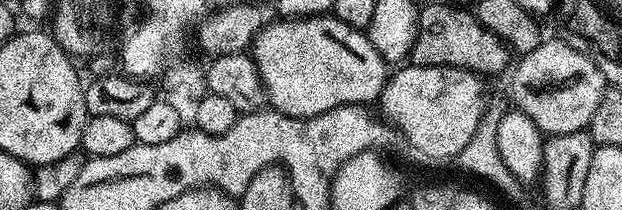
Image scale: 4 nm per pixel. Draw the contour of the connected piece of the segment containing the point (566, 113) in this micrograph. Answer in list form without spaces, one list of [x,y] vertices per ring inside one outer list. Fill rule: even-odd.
[[[546,39],[534,51],[523,54],[516,65],[516,74],[512,77],[512,97],[515,108],[523,110],[527,117],[539,127],[545,135],[566,135],[570,131],[587,130],[594,110],[602,99],[606,82],[602,71],[586,55],[582,55],[574,47],[570,47],[567,40],[552,41]]]

